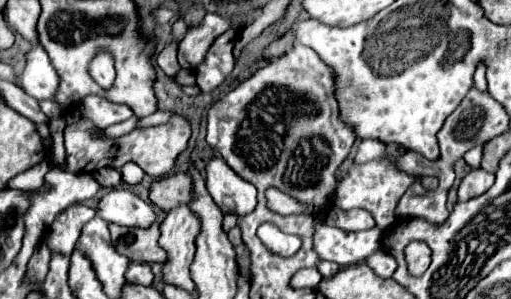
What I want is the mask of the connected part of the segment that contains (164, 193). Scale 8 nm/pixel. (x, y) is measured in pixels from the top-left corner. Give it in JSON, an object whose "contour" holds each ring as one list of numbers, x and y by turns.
{"contour":[[175,173,169,177,157,179,151,183,149,201,163,211,175,209,177,205,185,203,185,197,189,197,189,193,185,193,185,189,189,187,191,187,191,181,185,173]]}

